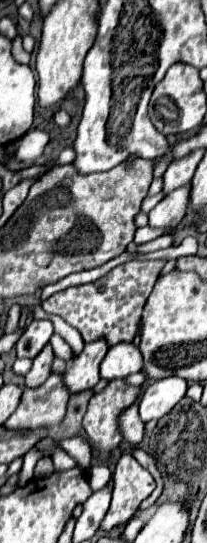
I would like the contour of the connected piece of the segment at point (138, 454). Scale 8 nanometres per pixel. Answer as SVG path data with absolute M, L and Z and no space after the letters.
M134 448L132 454L134 454L134 458L136 458L144 468L148 468L148 470L152 472L152 476L154 476L154 480L156 480L154 492L150 494L150 498L146 498L146 500L142 502L142 508L148 508L148 506L152 506L152 504L158 500L158 496L162 493L164 482L160 470L158 470L158 466L156 466L156 460L154 460L148 452L144 452L142 448Z

